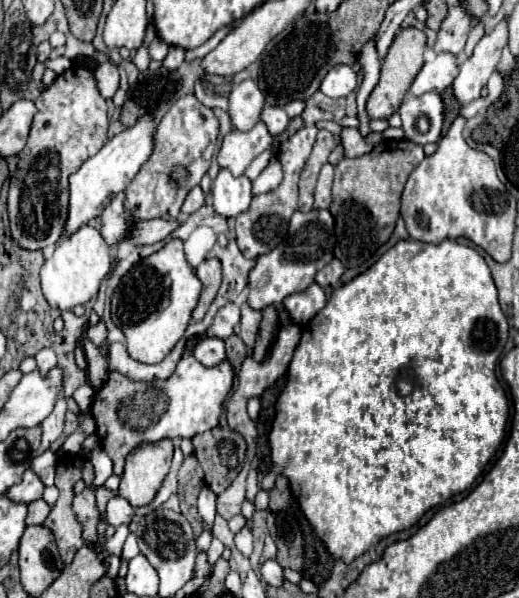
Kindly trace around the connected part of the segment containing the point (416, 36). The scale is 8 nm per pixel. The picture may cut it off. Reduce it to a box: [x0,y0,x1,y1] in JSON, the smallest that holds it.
[367,28,427,118]

